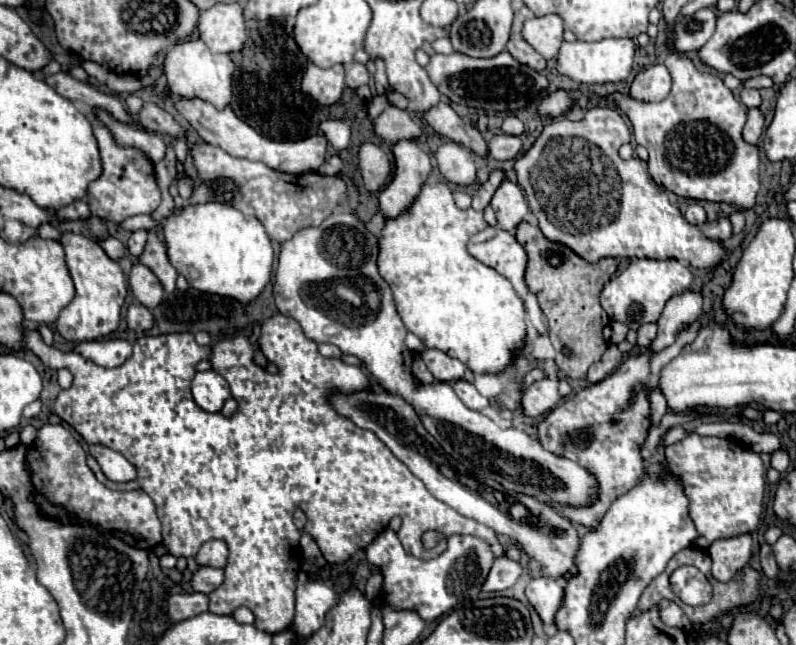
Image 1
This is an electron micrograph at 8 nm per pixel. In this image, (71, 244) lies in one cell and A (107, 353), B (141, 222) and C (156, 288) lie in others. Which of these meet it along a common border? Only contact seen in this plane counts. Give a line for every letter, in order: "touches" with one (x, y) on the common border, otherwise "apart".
A: touches (93, 340)
B: apart
C: touches (127, 285)

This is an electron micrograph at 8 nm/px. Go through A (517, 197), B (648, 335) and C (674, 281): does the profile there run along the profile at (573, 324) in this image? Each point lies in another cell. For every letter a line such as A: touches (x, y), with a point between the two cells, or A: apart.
A: touches (519, 224)
B: apart
C: touches (600, 303)

